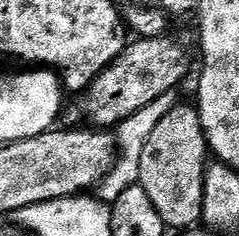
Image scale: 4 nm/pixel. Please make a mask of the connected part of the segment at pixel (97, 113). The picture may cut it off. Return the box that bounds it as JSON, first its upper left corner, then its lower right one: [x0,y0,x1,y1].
[87,35,189,130]

